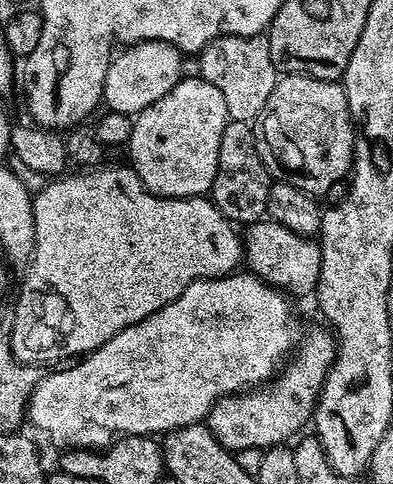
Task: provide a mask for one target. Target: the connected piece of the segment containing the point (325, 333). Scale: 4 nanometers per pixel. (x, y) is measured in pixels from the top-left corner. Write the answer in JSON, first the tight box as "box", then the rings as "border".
{"box":[206,327,336,454],"border":[[[327,327],[324,328],[303,333],[294,358],[283,365],[282,371],[271,382],[235,392],[233,396],[224,396],[208,411],[206,427],[223,448],[233,454],[251,448],[275,448],[283,445],[287,436],[295,437],[295,432],[307,420],[309,423],[313,419],[324,376],[336,361],[335,335]]]}

